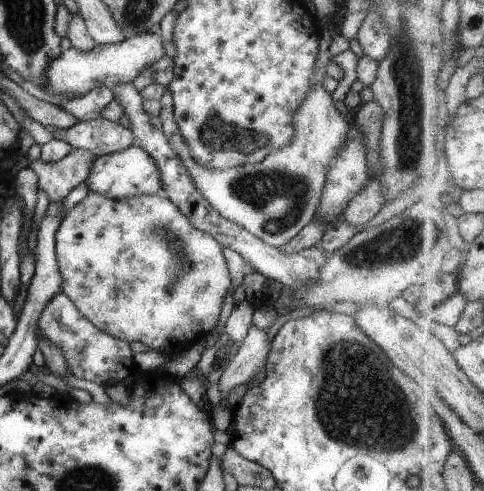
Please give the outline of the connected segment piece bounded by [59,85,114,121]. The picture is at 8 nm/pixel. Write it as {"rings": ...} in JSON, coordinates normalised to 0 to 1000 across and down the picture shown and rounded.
{"rings":[[[200,173],[180,191],[134,206],[122,212],[122,218],[126,224],[147,230],[163,246],[190,246],[207,240],[207,228],[233,198],[227,181]]]}

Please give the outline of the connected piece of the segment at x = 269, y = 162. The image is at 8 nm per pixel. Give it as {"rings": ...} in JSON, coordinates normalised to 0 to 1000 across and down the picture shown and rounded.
{"rings":[[[669,59],[661,63],[655,84],[653,112],[647,124],[647,147],[640,155],[640,173],[636,185],[628,191],[624,206],[612,216],[603,236],[603,279],[576,301],[564,303],[564,312],[556,318],[545,318],[527,334],[500,334],[477,342],[463,344],[426,344],[393,316],[388,297],[374,281],[368,257],[355,234],[355,200],[351,183],[339,181],[333,200],[326,202],[331,220],[326,238],[333,244],[331,267],[345,283],[349,297],[368,318],[374,334],[384,342],[393,365],[399,369],[401,381],[411,389],[415,399],[424,401],[428,413],[440,422],[461,446],[475,454],[490,456],[492,462],[504,464],[517,479],[529,481],[543,497],[568,503],[574,507],[595,489],[614,477],[638,450],[645,448],[651,426],[655,424],[657,403],[661,401],[669,371],[674,342],[680,338],[680,328],[694,312],[694,305],[705,297],[709,287],[715,287],[713,271],[719,263],[719,244],[692,218],[684,206],[684,193],[676,189],[663,167],[674,157],[671,136],[684,122],[684,114],[676,104],[676,96],[684,86],[684,65]]]}

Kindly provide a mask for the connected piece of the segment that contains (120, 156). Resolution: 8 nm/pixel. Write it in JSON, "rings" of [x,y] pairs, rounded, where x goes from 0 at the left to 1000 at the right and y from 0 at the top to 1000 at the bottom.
{"rings":[[[275,293],[225,316],[202,318],[188,332],[176,373],[182,387],[231,405],[335,393],[331,350],[320,328],[289,297]]]}

